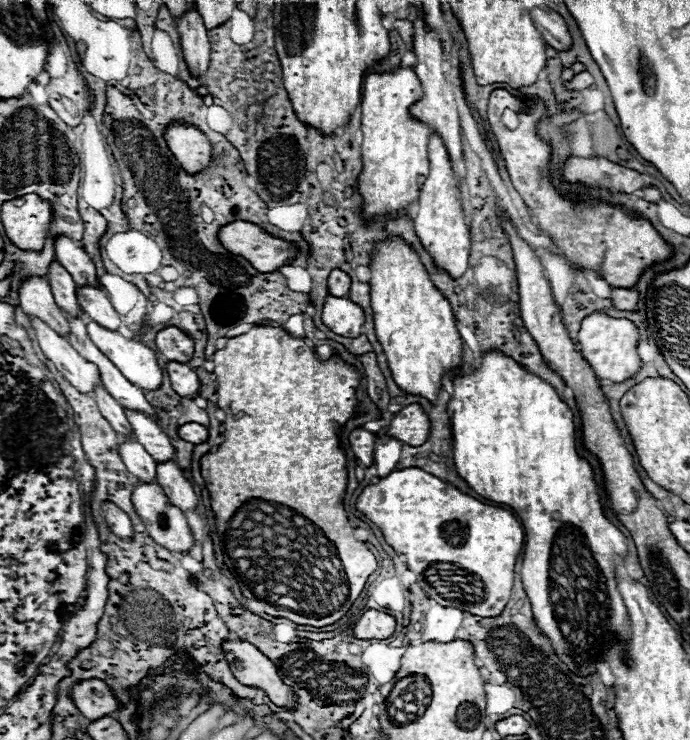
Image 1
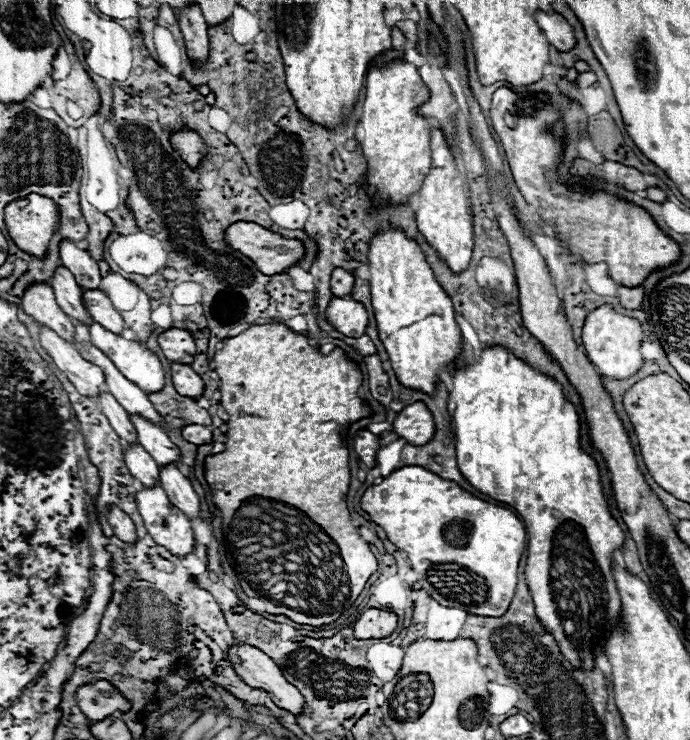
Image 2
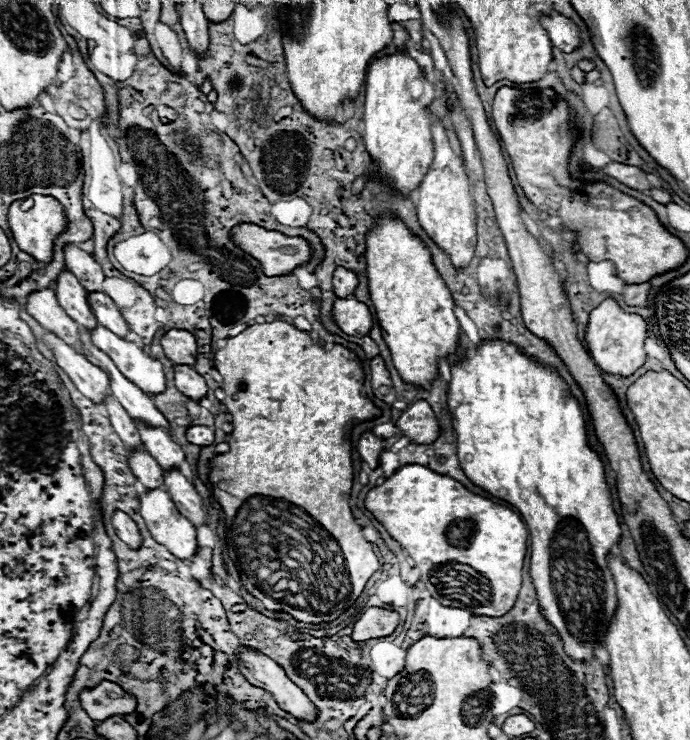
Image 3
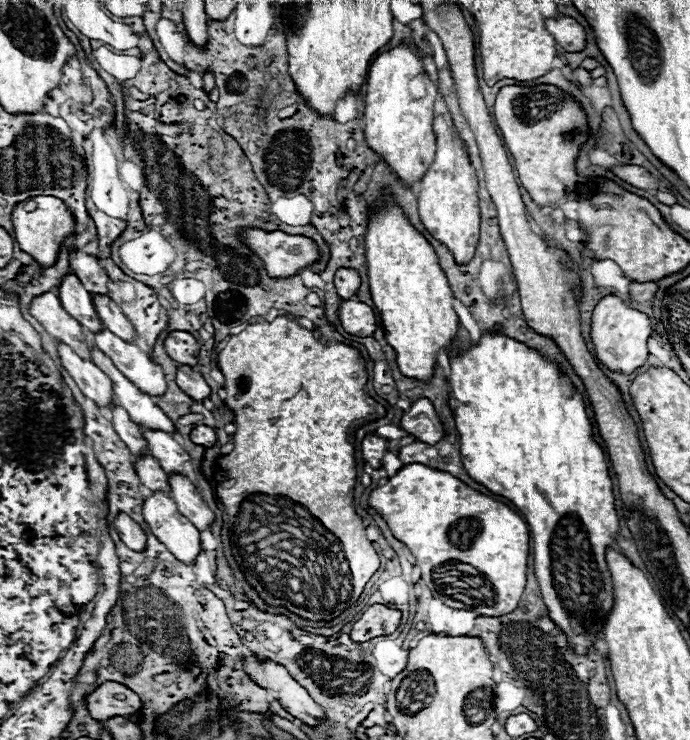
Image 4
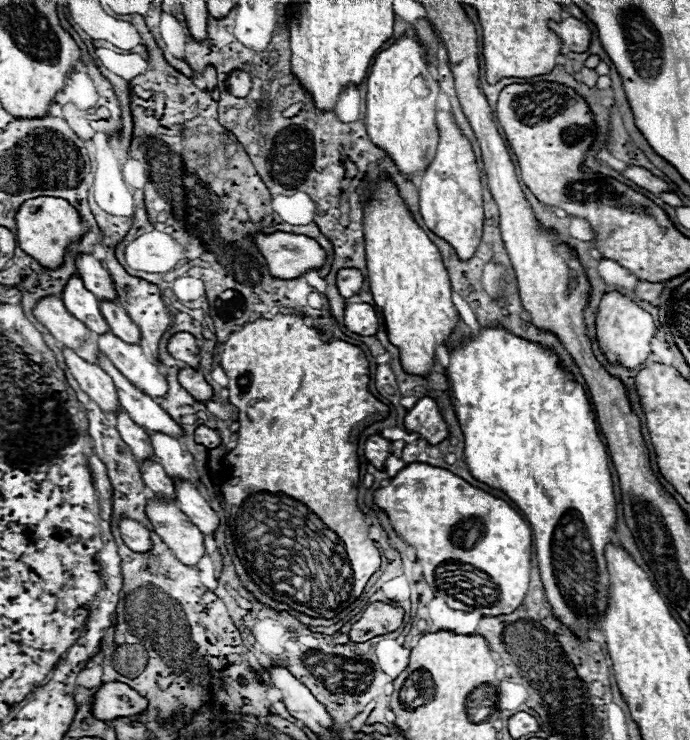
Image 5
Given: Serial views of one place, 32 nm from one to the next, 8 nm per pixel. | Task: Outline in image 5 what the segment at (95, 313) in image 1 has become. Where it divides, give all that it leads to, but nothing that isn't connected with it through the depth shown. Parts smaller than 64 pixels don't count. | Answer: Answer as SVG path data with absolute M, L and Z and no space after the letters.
M100 302L100 310L102 310L112 334L116 334L120 340L130 342L130 344L140 342L140 326L132 322L132 318L126 314L126 310L122 306L112 304L112 302Z

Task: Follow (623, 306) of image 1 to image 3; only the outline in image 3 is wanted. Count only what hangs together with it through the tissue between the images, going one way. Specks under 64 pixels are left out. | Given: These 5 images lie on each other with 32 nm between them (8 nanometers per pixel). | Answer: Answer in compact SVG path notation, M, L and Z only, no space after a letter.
M630 284L624 288L624 302L630 306L642 306L644 300L648 300L650 294L650 284Z

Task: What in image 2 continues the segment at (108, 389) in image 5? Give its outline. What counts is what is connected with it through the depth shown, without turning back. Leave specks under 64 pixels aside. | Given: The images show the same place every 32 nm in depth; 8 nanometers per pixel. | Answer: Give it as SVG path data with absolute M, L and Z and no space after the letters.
M42 326L40 342L80 394L98 400L100 392L106 392L104 372L96 364L84 360L72 344L64 342L56 332L48 330L46 326Z

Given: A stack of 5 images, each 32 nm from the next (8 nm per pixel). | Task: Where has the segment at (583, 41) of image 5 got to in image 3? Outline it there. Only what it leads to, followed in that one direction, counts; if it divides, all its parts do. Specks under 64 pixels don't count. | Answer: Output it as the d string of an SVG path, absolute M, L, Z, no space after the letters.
M562 14L548 16L548 18L542 18L542 26L544 26L544 30L548 30L548 36L552 38L552 42L558 50L574 52L576 48L582 46L580 28L570 18L566 18Z

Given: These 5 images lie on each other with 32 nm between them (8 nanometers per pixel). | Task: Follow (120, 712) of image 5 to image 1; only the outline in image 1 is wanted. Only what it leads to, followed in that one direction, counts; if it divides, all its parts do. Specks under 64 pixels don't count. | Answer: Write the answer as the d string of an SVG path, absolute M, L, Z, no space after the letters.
M84 680L76 684L72 690L72 700L80 714L90 722L104 718L104 714L112 714L116 708L120 708L120 700L102 680Z

